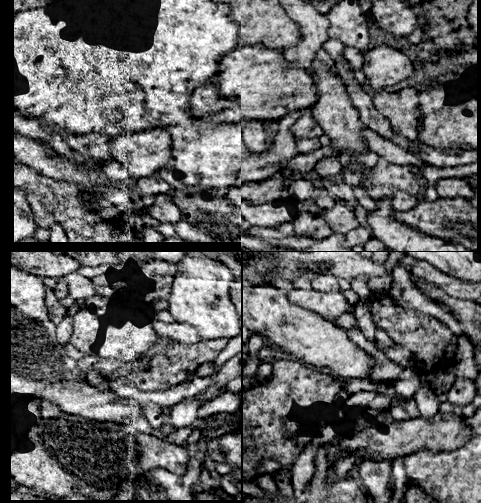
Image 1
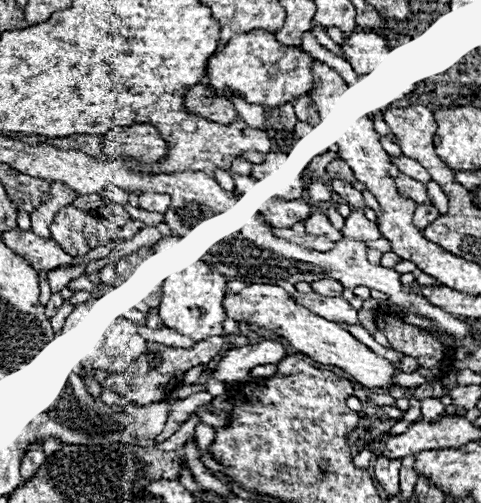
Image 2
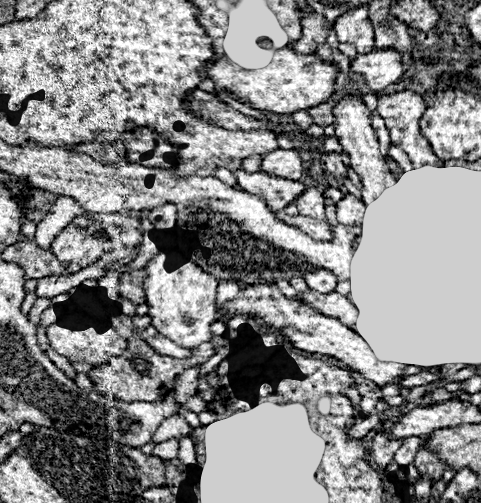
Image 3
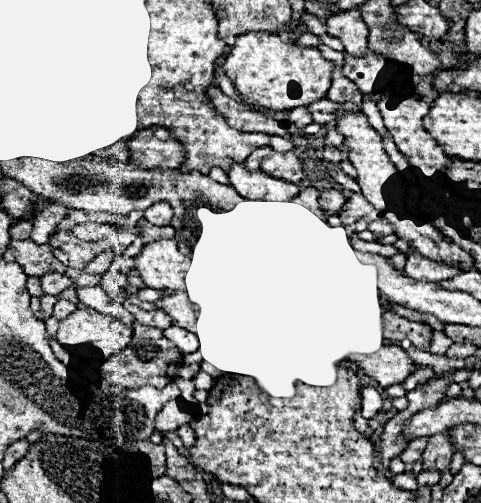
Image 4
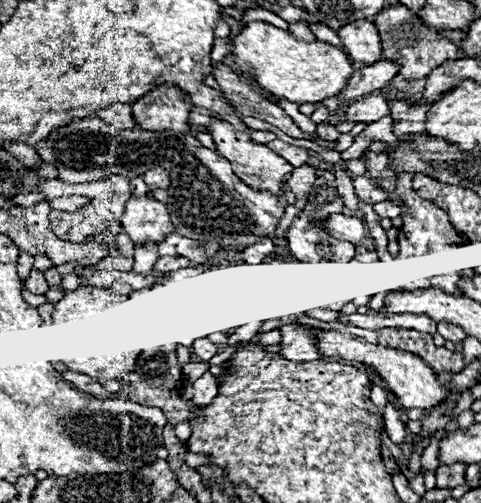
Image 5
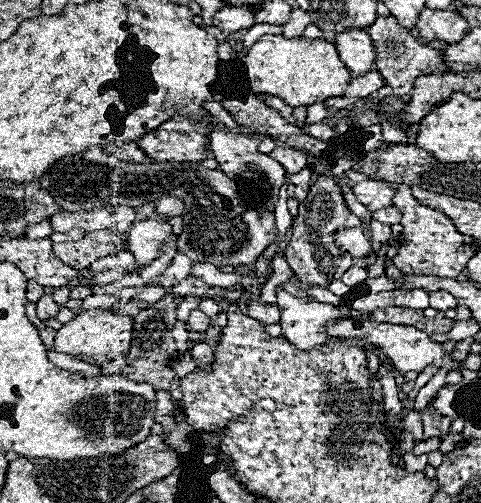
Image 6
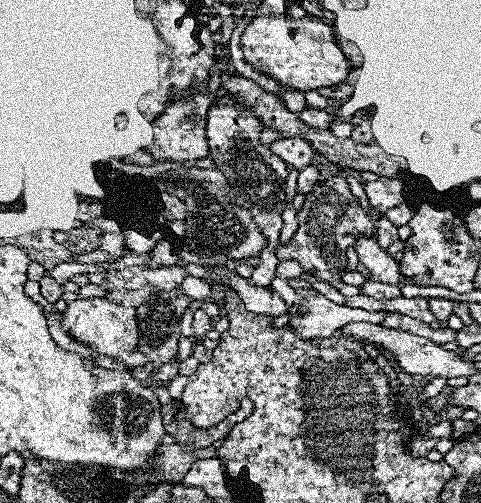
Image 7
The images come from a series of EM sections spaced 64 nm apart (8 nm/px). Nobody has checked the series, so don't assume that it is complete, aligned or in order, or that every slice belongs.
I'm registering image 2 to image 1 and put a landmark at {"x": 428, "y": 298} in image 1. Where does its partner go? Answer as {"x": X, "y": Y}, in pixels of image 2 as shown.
{"x": 432, "y": 315}

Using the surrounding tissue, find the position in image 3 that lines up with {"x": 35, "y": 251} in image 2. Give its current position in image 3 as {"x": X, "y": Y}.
{"x": 30, "y": 263}

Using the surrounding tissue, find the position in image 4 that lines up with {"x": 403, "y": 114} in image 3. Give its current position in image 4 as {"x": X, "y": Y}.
{"x": 405, "y": 115}

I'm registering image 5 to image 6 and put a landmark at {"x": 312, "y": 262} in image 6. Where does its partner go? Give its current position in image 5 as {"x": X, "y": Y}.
{"x": 312, "y": 244}

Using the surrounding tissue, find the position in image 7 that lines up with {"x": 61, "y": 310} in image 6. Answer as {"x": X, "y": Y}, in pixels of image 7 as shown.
{"x": 63, "y": 293}

